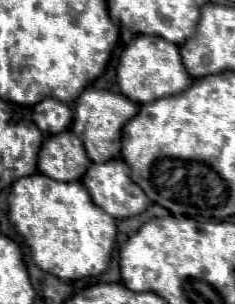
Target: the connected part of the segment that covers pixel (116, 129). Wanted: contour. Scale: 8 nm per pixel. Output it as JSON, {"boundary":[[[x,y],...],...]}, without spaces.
{"boundary":[[[84,89],[84,93],[76,99],[74,105],[74,125],[72,131],[80,141],[84,141],[86,153],[94,163],[104,163],[114,157],[120,157],[120,137],[122,127],[138,113],[138,105],[128,101],[122,93],[112,93],[106,89]]]}

